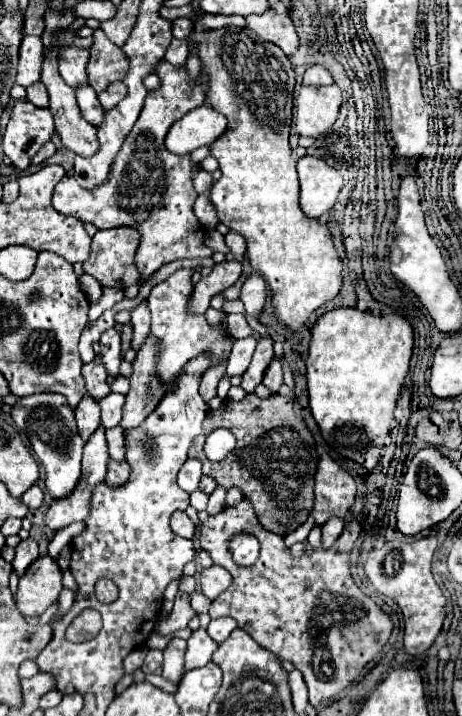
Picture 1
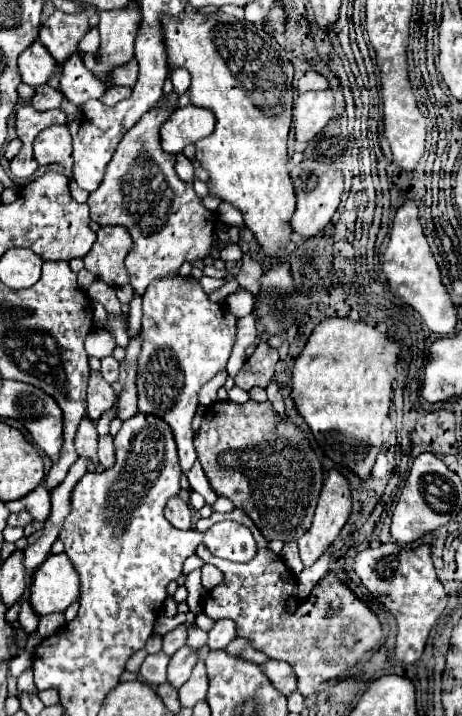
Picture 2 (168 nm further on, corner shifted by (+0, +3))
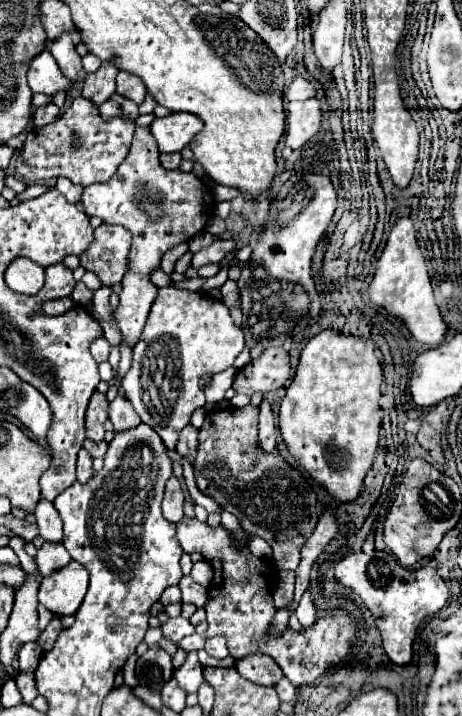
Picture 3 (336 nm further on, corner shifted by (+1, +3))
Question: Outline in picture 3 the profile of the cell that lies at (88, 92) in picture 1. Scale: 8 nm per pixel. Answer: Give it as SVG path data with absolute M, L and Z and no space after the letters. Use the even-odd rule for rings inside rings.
M68 31L52 41L50 53L58 61L58 67L62 69L62 73L70 75L70 79L74 79L74 83L86 79L86 71L82 69L82 59L80 59L80 55L74 49L72 35Z

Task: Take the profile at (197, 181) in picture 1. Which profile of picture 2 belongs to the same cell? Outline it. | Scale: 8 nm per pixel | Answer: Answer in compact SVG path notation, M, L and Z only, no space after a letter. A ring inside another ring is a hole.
M183 153L177 155L177 163L175 163L175 169L177 169L177 175L187 181L189 185L193 185L195 181L195 167L193 167L193 161L189 161Z

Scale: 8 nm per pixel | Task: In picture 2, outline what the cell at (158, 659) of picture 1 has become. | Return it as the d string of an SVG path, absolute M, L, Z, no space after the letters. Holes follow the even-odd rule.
M163 651L155 655L147 655L147 659L141 665L139 679L149 685L161 685L167 681L167 665L169 665L169 657L163 655Z

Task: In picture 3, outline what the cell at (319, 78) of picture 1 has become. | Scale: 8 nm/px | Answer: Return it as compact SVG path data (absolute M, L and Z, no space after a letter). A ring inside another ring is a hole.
M298 77L298 79L294 79L294 81L290 83L290 87L286 89L284 99L286 99L286 101L296 101L296 99L310 99L310 97L314 97L314 95L316 95L316 89L314 89L306 79Z

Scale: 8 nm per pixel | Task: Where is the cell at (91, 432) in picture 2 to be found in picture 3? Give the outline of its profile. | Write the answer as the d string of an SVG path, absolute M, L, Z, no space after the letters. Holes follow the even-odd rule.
M82 449L78 453L78 481L80 483L88 483L92 479L92 473L94 473L94 469L92 469L92 457L90 457L88 451Z

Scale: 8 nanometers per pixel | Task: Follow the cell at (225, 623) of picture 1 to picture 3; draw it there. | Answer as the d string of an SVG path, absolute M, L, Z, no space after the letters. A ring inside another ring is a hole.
M222 637L206 639L206 653L212 655L212 657L216 657L216 659L226 659L226 657L228 657L226 639L222 639Z

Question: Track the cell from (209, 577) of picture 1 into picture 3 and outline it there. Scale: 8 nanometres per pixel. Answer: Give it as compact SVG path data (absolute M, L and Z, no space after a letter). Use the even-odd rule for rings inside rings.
M196 561L190 575L196 583L200 583L202 587L208 587L210 581L212 581L212 567L206 561Z

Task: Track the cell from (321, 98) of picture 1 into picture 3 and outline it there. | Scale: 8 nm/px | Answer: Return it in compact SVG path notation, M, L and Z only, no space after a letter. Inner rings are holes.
M318 99L286 103L286 147L300 149L320 129L320 103Z

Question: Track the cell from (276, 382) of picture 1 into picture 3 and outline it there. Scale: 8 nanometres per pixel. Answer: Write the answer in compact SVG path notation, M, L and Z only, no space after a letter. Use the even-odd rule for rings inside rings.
M268 401L260 405L260 423L258 423L258 449L262 453L272 453L276 449L276 427Z

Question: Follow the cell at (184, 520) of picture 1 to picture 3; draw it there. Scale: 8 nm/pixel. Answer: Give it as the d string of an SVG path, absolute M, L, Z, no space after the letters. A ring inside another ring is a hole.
M172 475L168 481L166 481L166 493L164 493L164 501L162 501L162 511L164 511L164 517L172 523L178 523L178 519L184 517L184 493L182 493L182 487L180 487L180 481L176 475Z

